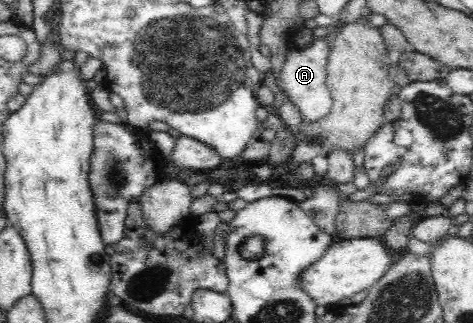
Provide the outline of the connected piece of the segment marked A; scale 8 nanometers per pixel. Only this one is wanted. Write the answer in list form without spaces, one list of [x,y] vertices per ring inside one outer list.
[[[319,34],[306,49],[289,51],[286,54],[286,61],[280,72],[278,86],[285,88],[285,96],[290,98],[301,113],[301,126],[311,124],[311,122],[319,122],[321,117],[328,115],[332,107],[332,94],[325,82],[325,66],[331,46],[332,42],[326,41],[323,34]]]

